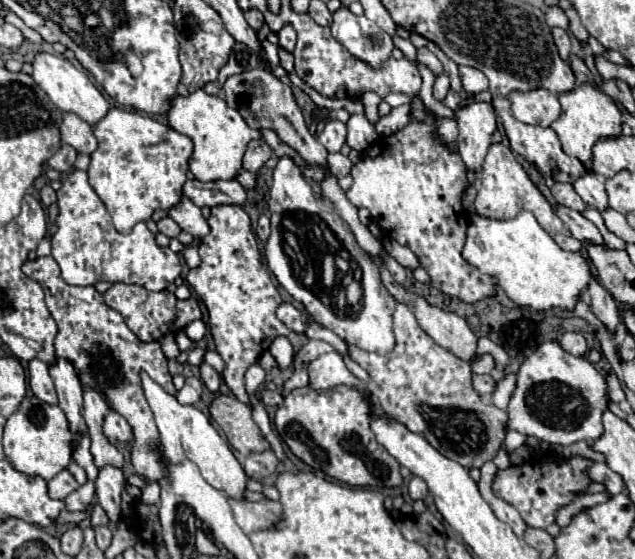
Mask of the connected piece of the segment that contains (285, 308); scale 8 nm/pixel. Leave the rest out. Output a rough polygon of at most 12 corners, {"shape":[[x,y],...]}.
{"shape":[[290,302],[276,314],[290,330],[304,332],[302,316]]}

